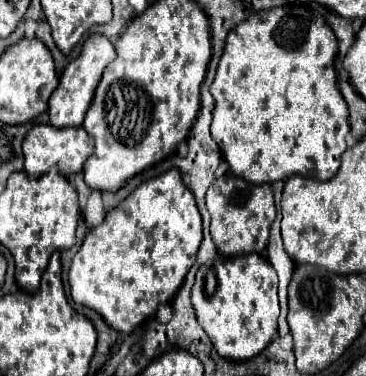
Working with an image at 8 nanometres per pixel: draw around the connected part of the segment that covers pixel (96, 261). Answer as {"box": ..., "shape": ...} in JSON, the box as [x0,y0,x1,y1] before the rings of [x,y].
{"box":[69,167,201,333],"shape":[[[173,167],[167,173],[141,183],[105,215],[101,225],[87,233],[69,271],[71,297],[75,303],[95,309],[99,315],[103,315],[107,325],[111,325],[115,331],[131,333],[141,321],[153,317],[159,305],[173,299],[187,271],[195,263],[201,239],[201,215],[197,211],[195,197],[185,187],[179,169]]]}

